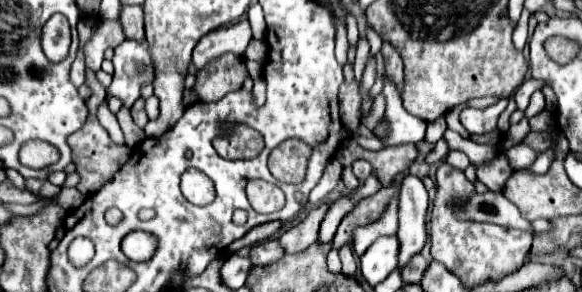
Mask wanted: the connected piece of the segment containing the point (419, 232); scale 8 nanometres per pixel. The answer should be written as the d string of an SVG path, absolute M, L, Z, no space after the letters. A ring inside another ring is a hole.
M405 176L399 190L399 268L407 264L413 254L419 254L427 240L425 214L429 206L427 190L417 176Z

